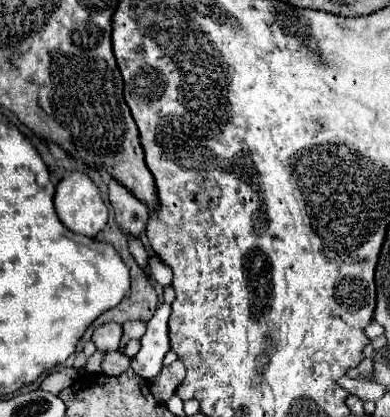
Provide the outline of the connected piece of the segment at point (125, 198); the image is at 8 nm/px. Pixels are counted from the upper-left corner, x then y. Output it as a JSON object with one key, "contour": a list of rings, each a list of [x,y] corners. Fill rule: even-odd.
{"contour":[[[111,178],[111,182],[109,182],[109,200],[115,208],[117,224],[127,234],[139,236],[145,230],[145,220],[147,220],[149,208],[115,178]]]}

